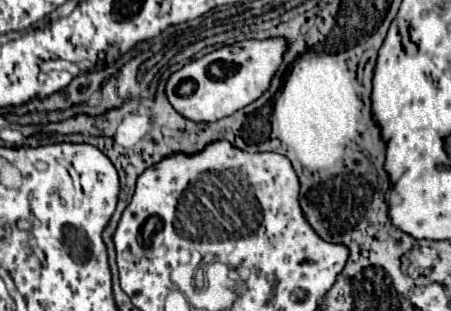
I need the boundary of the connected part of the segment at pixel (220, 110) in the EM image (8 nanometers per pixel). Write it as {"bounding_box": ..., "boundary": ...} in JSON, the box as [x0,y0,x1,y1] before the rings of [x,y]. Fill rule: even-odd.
{"bounding_box":[167,37,289,121],"boundary":[[[269,37],[261,41],[241,41],[221,47],[187,63],[181,71],[173,73],[167,81],[167,97],[171,105],[191,121],[217,121],[233,115],[241,107],[257,101],[269,87],[289,43],[283,37]]]}

